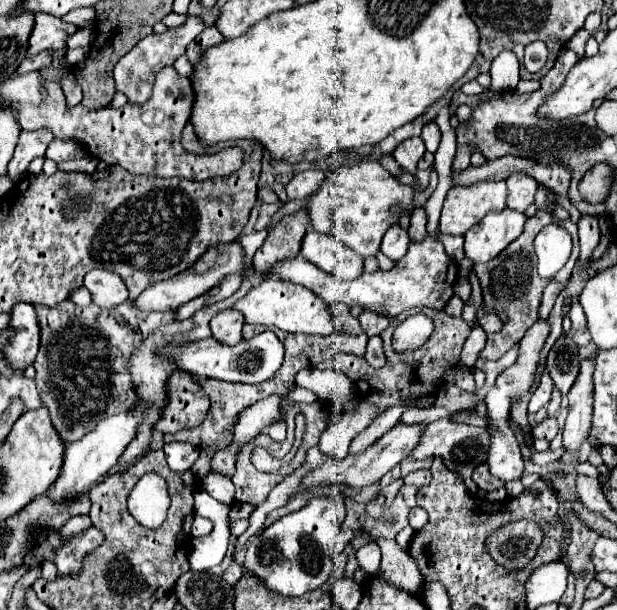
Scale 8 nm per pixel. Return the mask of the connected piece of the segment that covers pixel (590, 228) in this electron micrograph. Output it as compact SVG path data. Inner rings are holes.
M582 216L582 220L578 222L578 232L580 232L580 256L578 256L578 268L582 268L588 260L592 250L596 248L598 240L600 240L600 228L598 228L598 220L594 216Z

